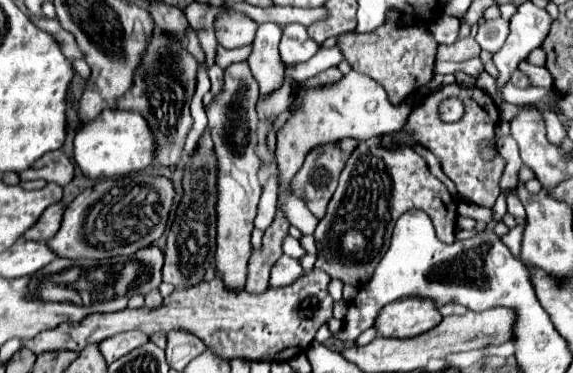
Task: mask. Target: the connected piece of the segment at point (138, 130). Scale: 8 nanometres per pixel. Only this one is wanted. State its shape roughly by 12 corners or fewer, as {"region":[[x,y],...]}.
{"region":[[105,111],[73,139],[89,179],[123,177],[153,163],[139,113]]}

